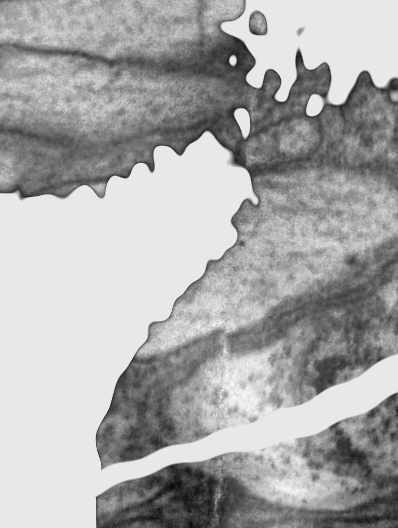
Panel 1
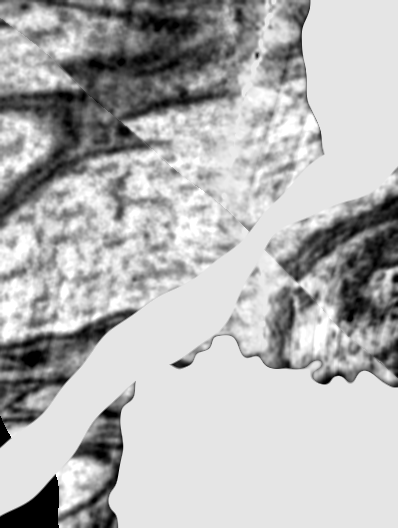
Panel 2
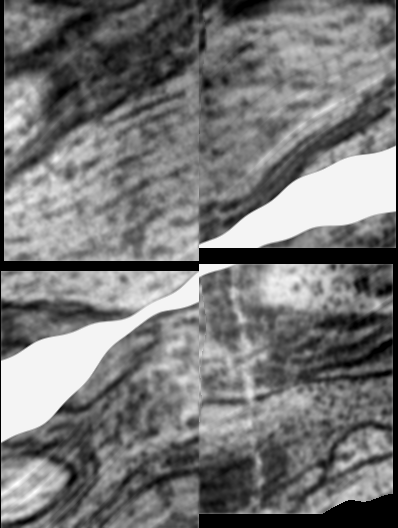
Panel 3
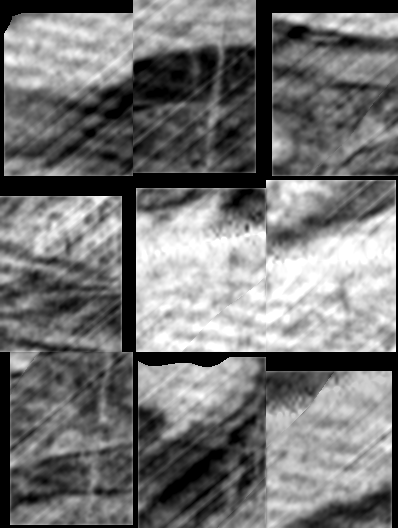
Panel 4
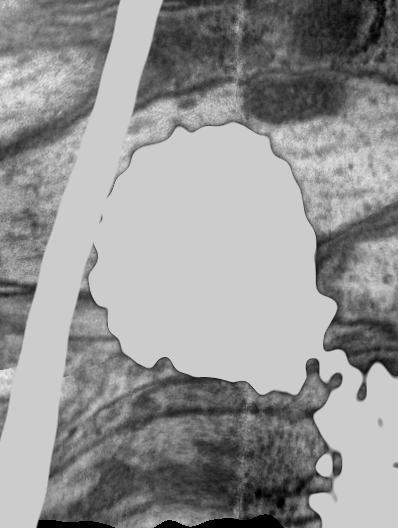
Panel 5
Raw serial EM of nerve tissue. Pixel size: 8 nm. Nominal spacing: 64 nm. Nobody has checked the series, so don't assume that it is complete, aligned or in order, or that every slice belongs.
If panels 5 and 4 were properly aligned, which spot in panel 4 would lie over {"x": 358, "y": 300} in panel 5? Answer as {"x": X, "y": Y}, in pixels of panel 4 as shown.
{"x": 54, "y": 238}

